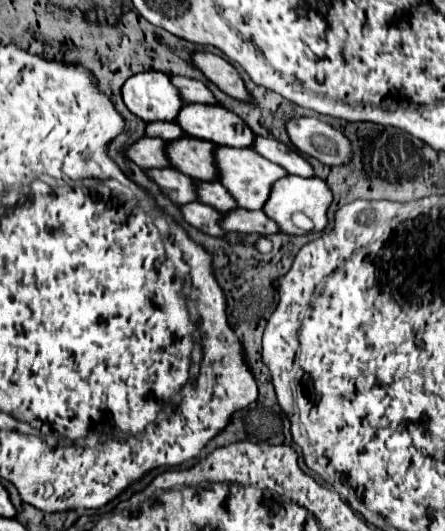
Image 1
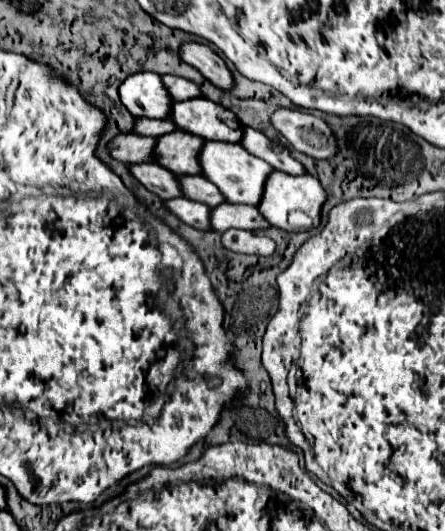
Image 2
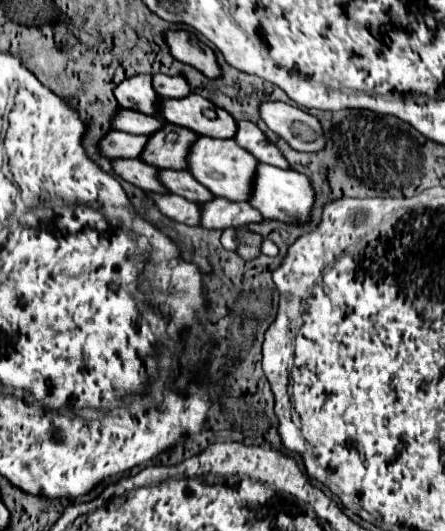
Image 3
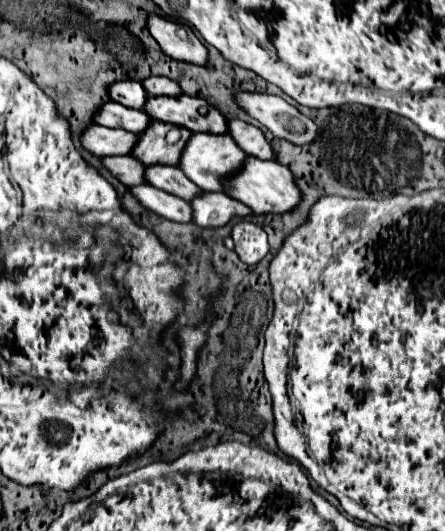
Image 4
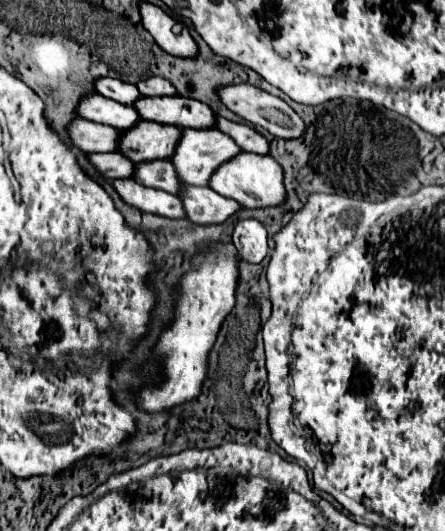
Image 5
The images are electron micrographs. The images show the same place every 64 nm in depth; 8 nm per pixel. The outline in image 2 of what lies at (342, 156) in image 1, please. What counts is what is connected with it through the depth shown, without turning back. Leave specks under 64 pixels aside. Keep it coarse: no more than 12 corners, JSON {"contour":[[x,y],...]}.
{"contour":[[278,108],[272,124],[294,150],[318,160],[338,154],[328,124]]}

